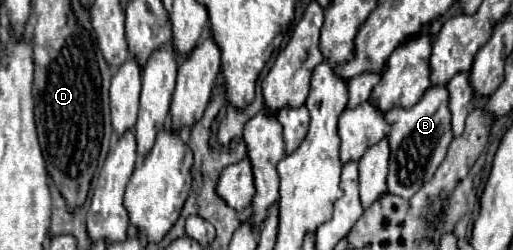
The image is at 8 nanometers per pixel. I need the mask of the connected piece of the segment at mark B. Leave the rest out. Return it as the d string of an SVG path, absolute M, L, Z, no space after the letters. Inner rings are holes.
M448 84L432 86L418 104L410 108L394 106L386 112L386 120L392 124L388 134L390 138L390 172L388 172L388 192L412 198L428 180L432 180L434 172L446 158L446 150L452 142L452 124L450 124L450 108L448 108Z

